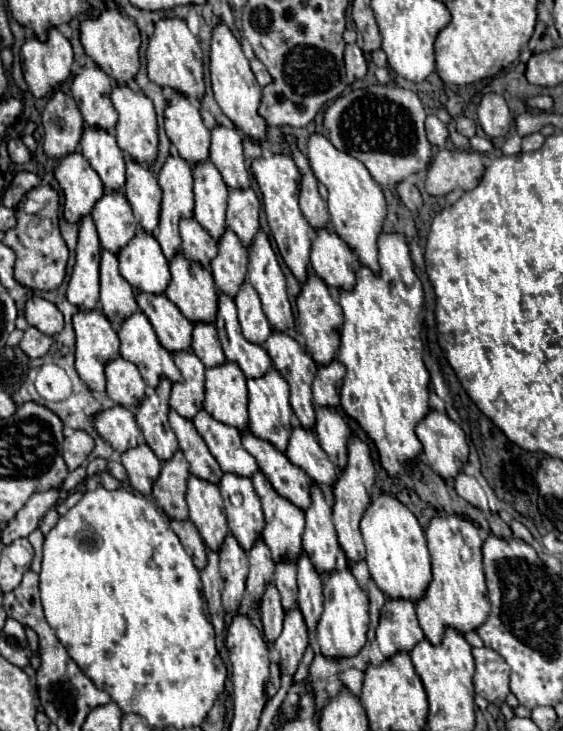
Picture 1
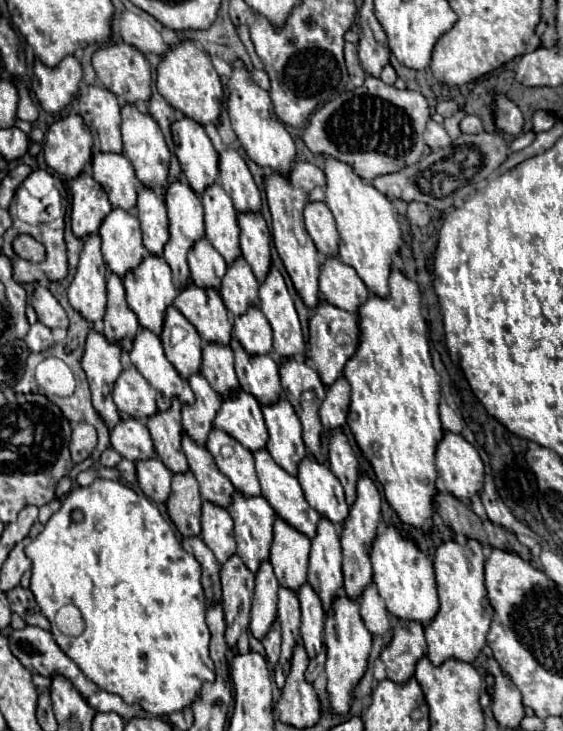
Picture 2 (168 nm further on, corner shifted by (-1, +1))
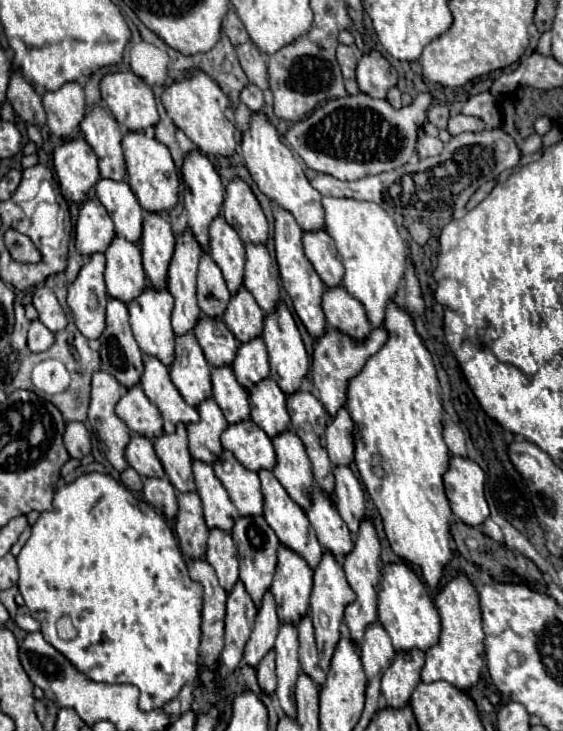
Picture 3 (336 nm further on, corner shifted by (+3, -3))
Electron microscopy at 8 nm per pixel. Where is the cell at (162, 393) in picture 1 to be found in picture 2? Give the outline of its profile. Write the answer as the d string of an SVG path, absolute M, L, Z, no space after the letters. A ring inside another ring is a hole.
M171 399L171 407L167 411L157 411L147 419L147 429L151 433L157 457L173 471L183 473L189 469L185 453L181 449L181 403L179 399Z

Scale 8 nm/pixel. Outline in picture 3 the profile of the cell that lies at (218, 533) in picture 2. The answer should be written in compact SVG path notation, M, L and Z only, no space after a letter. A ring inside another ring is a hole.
M211 529L209 541L207 541L207 563L215 569L219 577L219 585L231 593L231 587L239 579L239 559L237 559L237 547L231 539L231 535Z

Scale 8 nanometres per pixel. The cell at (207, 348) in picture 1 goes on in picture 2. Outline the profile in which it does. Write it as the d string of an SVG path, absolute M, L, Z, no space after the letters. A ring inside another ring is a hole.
M207 343L203 347L201 375L219 395L229 395L235 391L239 381L233 371L233 351L219 343Z

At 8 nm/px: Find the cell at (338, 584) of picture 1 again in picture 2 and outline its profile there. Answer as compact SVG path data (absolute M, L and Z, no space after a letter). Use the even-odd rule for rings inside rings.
M337 595L331 603L325 619L325 647L327 647L327 693L329 693L329 705L335 713L347 713L351 705L351 691L363 677L367 669L367 657L371 651L371 633L367 631L361 613L359 613L359 601L343 595Z

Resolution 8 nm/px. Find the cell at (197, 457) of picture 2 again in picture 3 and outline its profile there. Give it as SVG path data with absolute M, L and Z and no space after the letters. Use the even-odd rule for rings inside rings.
M193 461L193 475L197 483L197 493L203 501L203 513L207 527L219 527L221 531L231 533L235 519L239 519L239 511L231 503L225 487L213 473L213 467L203 461Z

